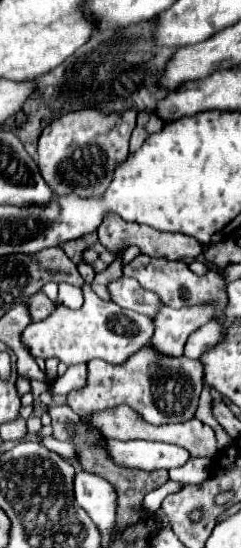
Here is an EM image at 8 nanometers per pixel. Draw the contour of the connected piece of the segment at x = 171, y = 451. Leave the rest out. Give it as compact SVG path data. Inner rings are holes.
M107 440L109 454L119 466L133 466L141 468L149 466L149 470L157 468L177 468L183 466L189 460L189 454L181 450L179 446L173 444L163 444L163 442L117 442L117 440Z

